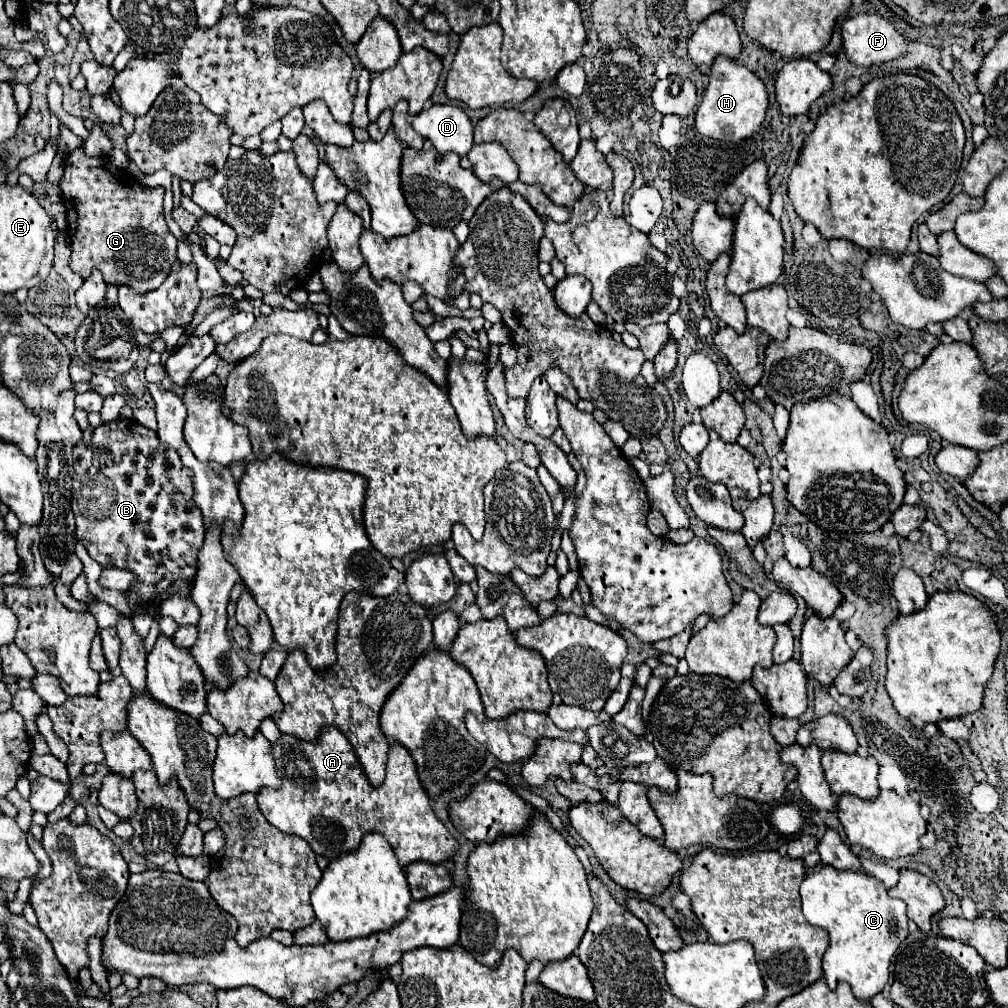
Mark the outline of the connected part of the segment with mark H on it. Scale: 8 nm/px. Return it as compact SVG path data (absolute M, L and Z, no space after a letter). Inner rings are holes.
M718 60L714 62L714 68L710 72L710 82L704 90L702 104L696 112L696 130L702 136L740 144L742 140L756 134L764 122L768 110L768 94L764 88L764 82L752 74L746 66L734 62L734 60Z

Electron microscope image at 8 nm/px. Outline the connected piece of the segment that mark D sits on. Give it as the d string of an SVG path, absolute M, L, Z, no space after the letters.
M432 104L414 116L412 126L420 136L428 138L438 152L456 152L464 156L474 144L472 120L460 106Z

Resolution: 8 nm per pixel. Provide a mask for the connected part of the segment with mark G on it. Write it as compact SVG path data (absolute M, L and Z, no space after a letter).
M84 146L72 150L64 160L64 176L60 180L62 202L68 212L68 230L70 230L70 246L72 258L70 268L88 278L94 268L98 268L106 282L114 284L130 284L138 292L150 292L162 284L166 272L170 272L170 264L176 260L176 236L170 232L164 220L164 188L146 188L134 182L128 174L116 170L108 156L88 156Z

